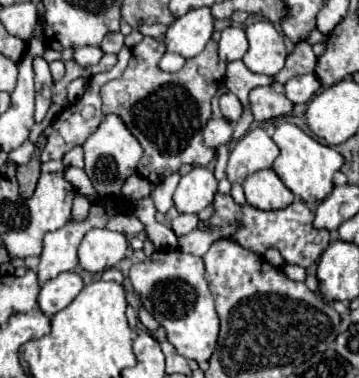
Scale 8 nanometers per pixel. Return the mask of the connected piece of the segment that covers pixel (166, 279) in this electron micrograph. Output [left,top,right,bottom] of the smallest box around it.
[130,250,218,362]

